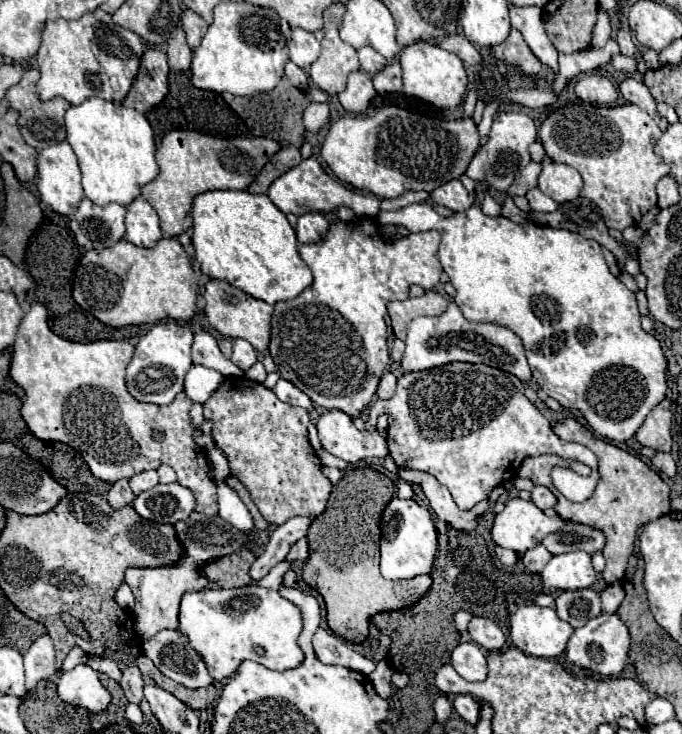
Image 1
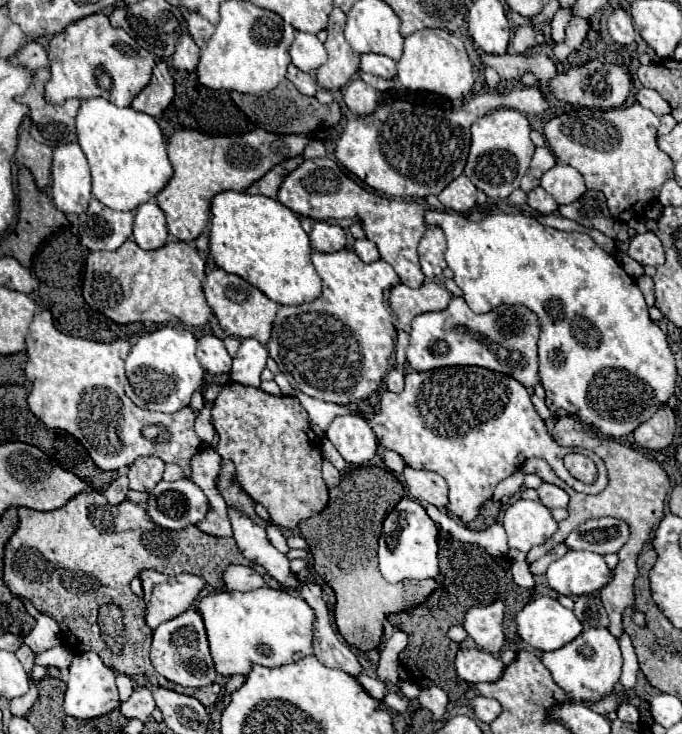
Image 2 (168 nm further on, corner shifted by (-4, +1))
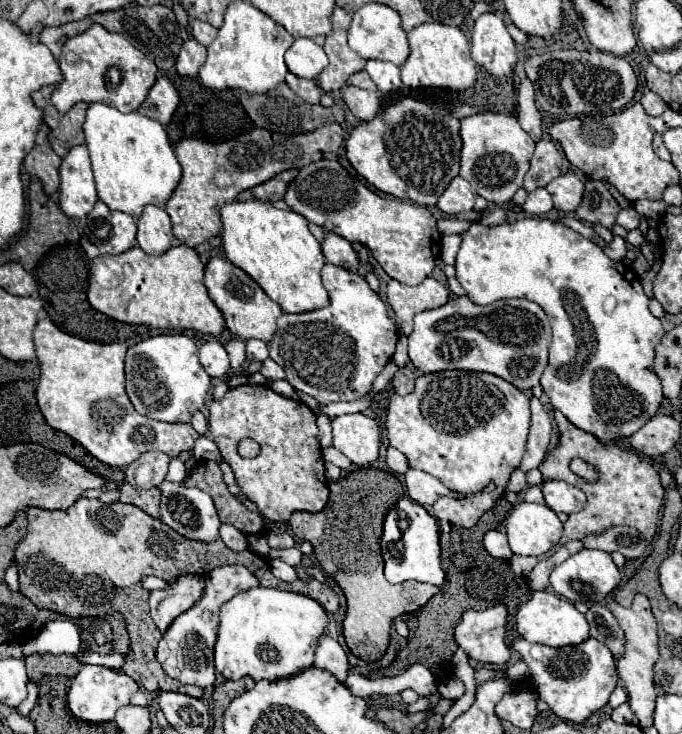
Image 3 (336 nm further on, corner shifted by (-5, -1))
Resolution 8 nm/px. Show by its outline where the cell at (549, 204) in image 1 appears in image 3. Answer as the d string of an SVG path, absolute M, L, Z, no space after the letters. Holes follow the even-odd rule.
M537 188L533 192L529 192L527 202L523 204L523 210L535 216L545 216L553 210L553 202L551 202L551 194L545 188Z

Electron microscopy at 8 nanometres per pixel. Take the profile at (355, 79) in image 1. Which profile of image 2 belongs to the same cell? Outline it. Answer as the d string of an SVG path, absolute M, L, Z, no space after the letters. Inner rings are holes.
M360 78L350 80L348 86L342 90L342 96L344 96L346 106L358 116L372 114L378 102L378 90L364 84Z

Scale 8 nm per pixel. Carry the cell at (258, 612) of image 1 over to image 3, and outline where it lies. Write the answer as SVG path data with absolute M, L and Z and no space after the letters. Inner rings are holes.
M251 588L239 592L221 606L219 634L215 642L215 668L227 680L251 676L253 680L277 680L293 676L313 664L319 638L329 624L323 606L303 594L275 588Z

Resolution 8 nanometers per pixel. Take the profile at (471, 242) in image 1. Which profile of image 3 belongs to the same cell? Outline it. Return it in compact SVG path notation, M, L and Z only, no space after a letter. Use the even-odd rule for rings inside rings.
M523 218L491 228L475 222L461 234L455 270L455 278L473 304L487 306L495 300L527 298L545 310L553 338L541 386L553 408L563 412L571 424L607 442L635 434L655 416L663 402L663 386L651 364L655 360L655 346L665 336L665 328L649 312L649 298L643 294L637 274L631 274L623 262L613 262L595 242L563 224L549 218Z

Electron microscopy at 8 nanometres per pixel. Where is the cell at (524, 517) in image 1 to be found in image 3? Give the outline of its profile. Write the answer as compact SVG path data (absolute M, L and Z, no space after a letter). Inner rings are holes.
M521 502L509 514L505 530L513 554L541 556L559 542L563 524L549 506Z

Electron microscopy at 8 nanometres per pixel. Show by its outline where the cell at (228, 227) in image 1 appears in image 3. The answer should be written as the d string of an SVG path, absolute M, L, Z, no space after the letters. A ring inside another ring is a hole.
M251 198L225 204L221 208L221 224L227 260L247 272L283 312L311 312L329 304L327 290L319 276L325 264L321 244L313 238L301 214L279 210L267 200Z

